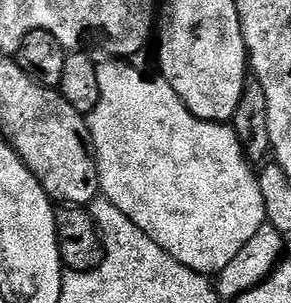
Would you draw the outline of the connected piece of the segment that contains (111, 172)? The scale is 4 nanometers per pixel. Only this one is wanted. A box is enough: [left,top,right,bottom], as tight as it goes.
[87,61,267,277]

